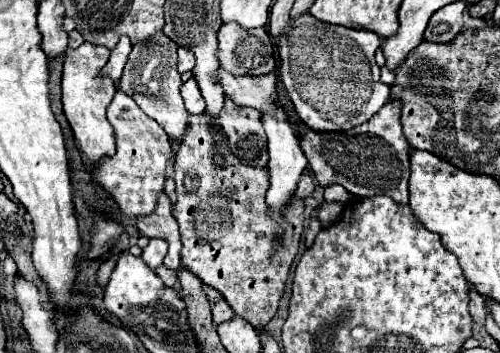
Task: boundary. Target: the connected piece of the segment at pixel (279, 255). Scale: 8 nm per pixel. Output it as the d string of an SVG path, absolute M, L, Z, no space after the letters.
M191 115L189 131L185 131L185 139L181 139L181 147L175 153L177 205L173 217L179 223L183 243L181 263L205 285L217 289L235 315L247 319L255 329L257 323L267 327L277 313L289 269L299 253L305 229L305 201L293 195L293 203L285 211L287 233L281 239L283 247L275 249L269 235L277 235L277 223L269 219L269 207L265 207L267 167L241 165L229 151L225 151L225 167L215 167L213 143L217 143L217 137L213 123L205 115Z

